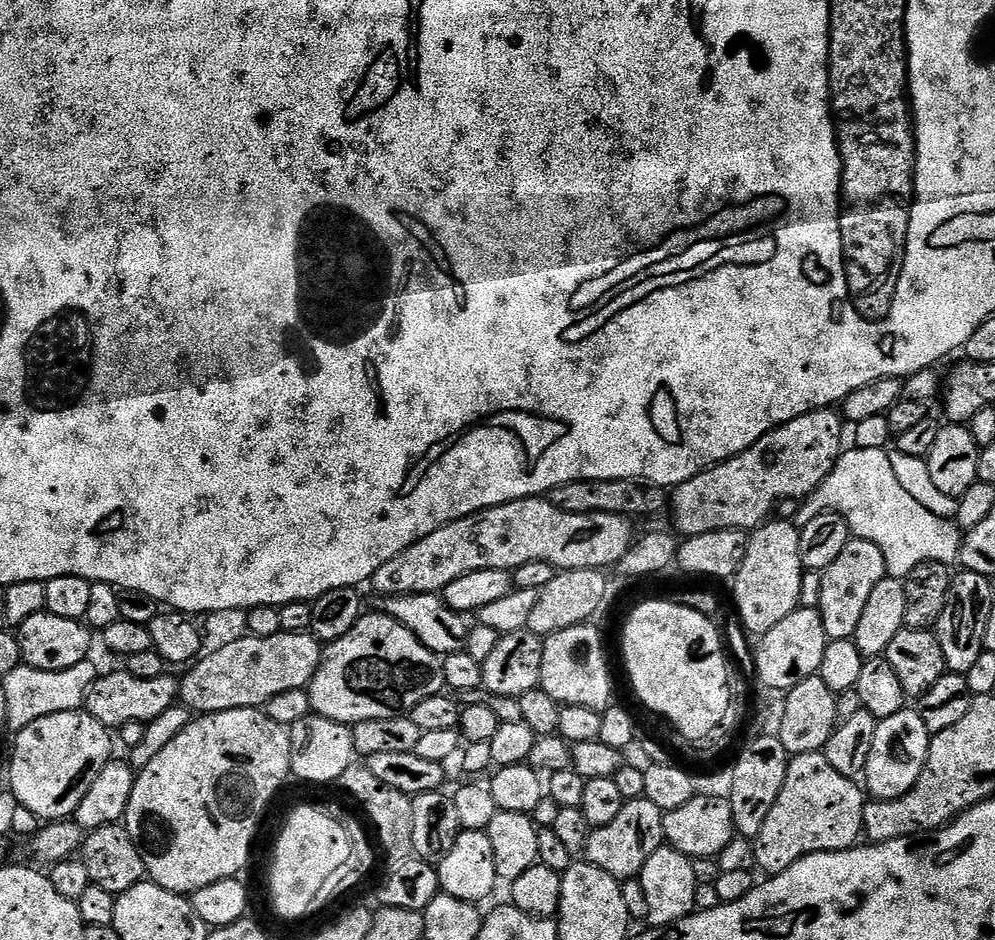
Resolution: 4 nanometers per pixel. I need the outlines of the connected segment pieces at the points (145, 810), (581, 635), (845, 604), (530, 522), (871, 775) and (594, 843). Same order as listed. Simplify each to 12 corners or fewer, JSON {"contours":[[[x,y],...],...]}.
{"contours":[[[259,708],[197,715],[136,772],[147,879],[239,877],[291,771]],[[589,622],[543,637],[539,687],[560,705],[613,703]],[[849,538],[820,573],[822,626],[851,640],[888,575],[874,542]],[[531,496],[382,562],[373,593],[443,593],[478,570],[619,565],[633,521]],[[945,674],[874,730],[863,787],[897,800],[918,782],[932,736],[970,710]],[[627,801],[582,856],[627,882],[665,847],[664,811]]]}

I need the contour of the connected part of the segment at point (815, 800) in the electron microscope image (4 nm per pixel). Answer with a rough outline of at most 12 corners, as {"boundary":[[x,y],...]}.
{"boundary":[[823,751],[791,757],[754,837],[777,876],[810,854],[847,852],[864,831],[861,785]]}

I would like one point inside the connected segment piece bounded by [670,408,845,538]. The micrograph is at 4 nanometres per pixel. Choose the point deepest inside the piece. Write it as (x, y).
(788, 463)

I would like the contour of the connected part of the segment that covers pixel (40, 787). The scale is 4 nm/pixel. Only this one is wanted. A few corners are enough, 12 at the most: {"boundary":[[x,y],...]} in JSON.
{"boundary":[[86,710],[15,736],[7,787],[41,822],[75,817],[114,756]]}

